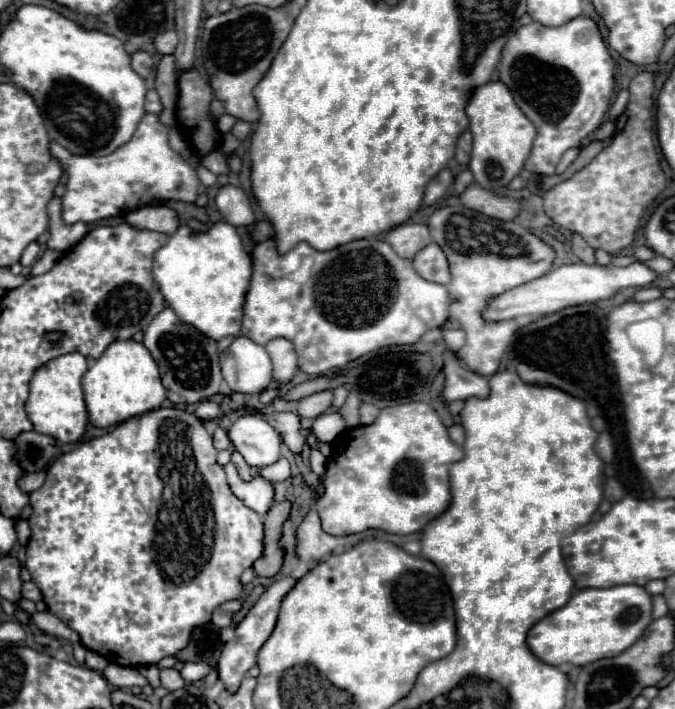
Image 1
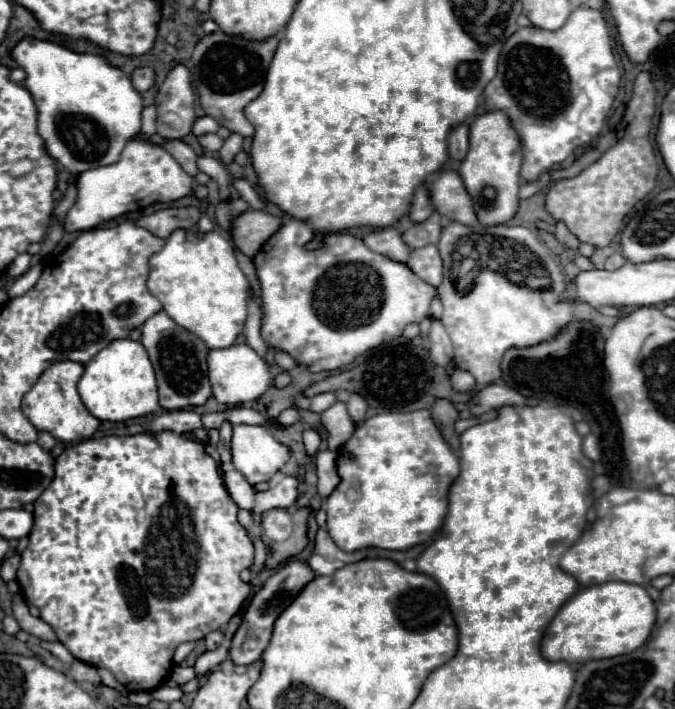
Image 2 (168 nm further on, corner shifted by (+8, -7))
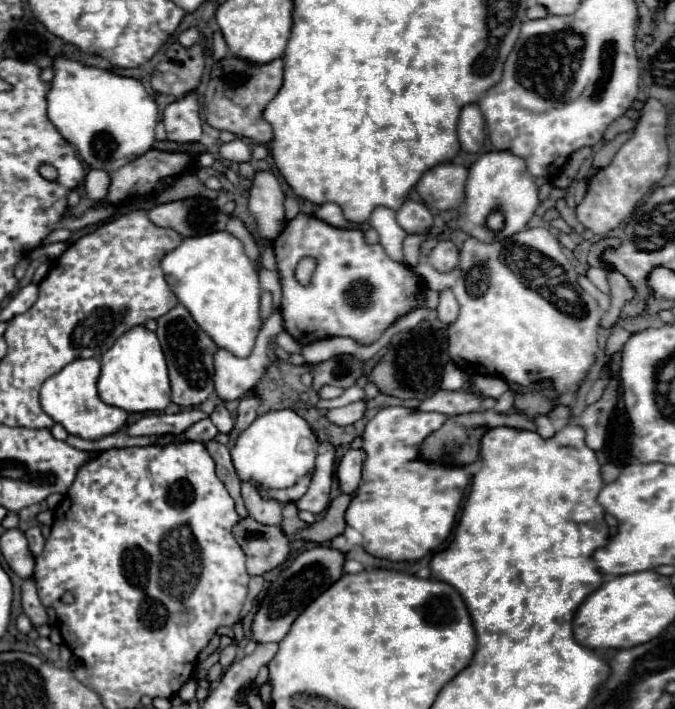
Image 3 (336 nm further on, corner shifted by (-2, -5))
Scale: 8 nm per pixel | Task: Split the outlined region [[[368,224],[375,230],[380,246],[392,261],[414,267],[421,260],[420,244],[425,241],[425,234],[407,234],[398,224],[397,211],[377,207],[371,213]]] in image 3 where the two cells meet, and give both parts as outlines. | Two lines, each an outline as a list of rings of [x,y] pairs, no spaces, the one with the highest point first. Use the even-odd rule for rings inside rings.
[[[377,207],[370,215],[368,220],[369,228],[374,229],[378,242],[386,255],[397,261],[401,265],[405,265],[405,255],[403,254],[403,242],[407,236],[405,229],[402,229],[397,220],[397,211],[389,209],[389,207]]]
[[[407,234],[403,242],[403,254],[407,266],[414,267],[421,260],[420,244],[425,241],[425,234]]]

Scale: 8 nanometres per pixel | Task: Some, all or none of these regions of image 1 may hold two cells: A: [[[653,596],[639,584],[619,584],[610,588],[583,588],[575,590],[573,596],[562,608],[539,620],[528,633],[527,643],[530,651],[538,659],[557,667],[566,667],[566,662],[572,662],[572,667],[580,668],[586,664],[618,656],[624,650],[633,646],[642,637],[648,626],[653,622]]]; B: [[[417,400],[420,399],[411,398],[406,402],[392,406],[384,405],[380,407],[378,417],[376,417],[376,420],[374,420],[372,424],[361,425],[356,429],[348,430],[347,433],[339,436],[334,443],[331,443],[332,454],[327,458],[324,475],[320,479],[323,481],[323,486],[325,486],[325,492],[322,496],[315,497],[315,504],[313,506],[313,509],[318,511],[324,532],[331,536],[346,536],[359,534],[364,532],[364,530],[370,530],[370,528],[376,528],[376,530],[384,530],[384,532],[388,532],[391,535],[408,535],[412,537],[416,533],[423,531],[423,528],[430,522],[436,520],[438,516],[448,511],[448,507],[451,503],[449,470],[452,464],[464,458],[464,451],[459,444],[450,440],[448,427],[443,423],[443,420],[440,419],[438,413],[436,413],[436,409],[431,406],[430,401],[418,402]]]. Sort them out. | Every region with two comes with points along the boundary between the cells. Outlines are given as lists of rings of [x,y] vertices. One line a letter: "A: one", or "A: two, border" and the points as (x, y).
A: one
B: one

